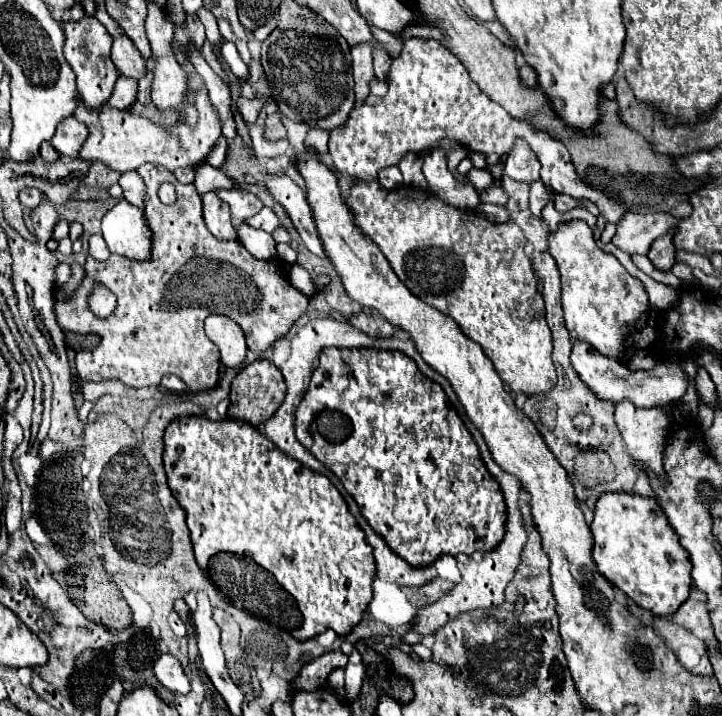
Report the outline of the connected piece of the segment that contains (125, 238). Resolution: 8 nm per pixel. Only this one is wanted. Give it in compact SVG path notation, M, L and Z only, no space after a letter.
M120 199L102 219L102 235L112 253L144 259L150 253L150 229L144 221L144 211Z

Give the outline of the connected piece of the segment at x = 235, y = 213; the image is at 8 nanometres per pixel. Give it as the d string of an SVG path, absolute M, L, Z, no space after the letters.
M214 189L214 193L220 197L220 201L224 201L230 207L234 221L244 221L264 207L256 195L246 193L242 189Z

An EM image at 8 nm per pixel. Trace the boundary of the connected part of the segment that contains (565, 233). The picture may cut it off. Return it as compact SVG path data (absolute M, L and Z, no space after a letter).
M584 221L562 223L556 233L548 235L548 247L562 277L562 309L566 329L574 337L590 343L598 353L626 365L624 343L636 331L630 327L650 309L648 293L642 281L632 277L614 255L604 253L596 245L592 229Z

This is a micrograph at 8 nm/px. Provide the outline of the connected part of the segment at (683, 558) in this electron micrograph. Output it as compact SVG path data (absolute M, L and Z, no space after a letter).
M604 493L594 507L594 521L590 523L594 535L594 561L598 571L622 593L626 593L636 605L652 611L654 615L666 617L678 611L690 593L690 559L686 549L680 545L676 531L668 523L666 513L654 497L642 497L636 493Z

